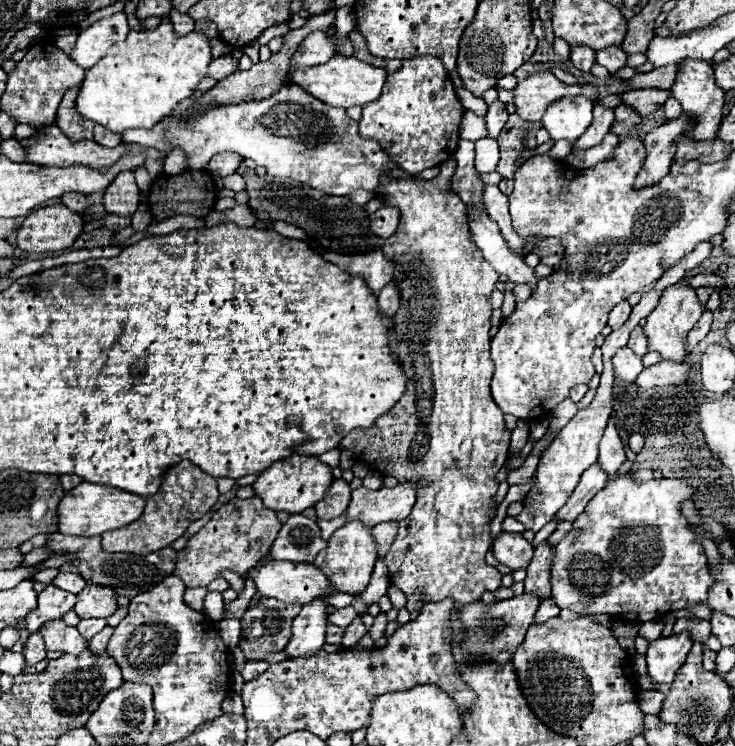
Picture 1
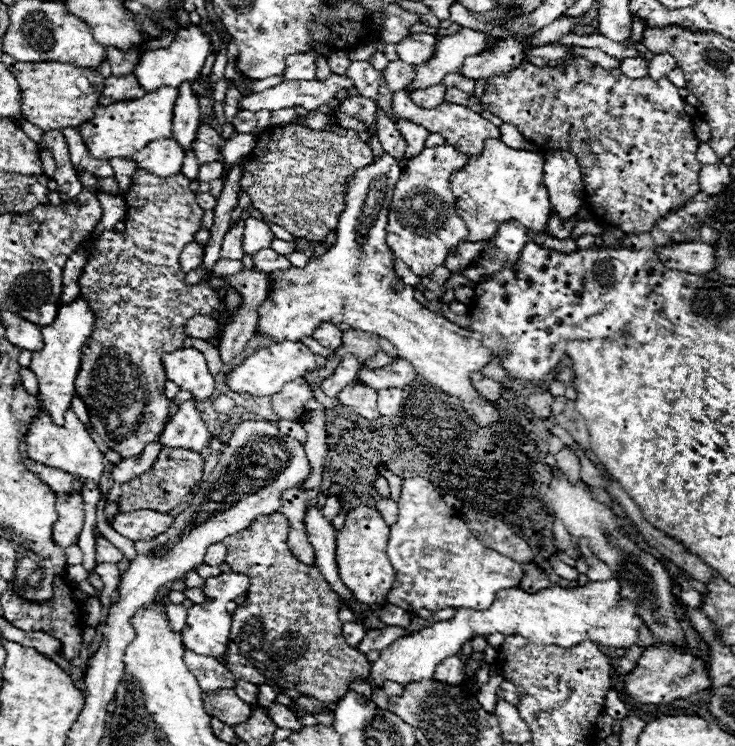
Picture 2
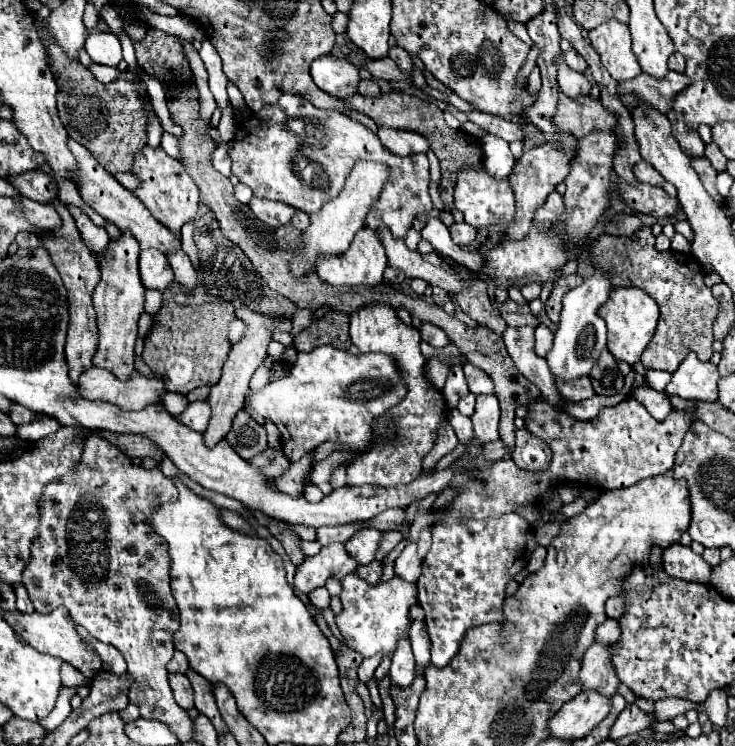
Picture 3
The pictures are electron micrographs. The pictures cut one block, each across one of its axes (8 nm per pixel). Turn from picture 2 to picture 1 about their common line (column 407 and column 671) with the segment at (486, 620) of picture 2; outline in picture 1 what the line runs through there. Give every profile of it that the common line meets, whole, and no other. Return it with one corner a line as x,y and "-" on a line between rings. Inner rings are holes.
676,634
654,640
646,652
650,682
656,686
672,684
690,648
692,648
692,640
688,638
688,634

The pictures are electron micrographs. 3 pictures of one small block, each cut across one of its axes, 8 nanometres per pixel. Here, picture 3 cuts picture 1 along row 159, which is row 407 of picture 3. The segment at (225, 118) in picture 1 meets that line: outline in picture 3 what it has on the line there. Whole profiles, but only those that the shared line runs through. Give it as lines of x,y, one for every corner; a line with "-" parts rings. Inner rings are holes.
318,346
308,354
298,352
298,360
286,376
266,384
262,390
250,390
246,400
250,402
250,408
256,414
260,414
276,424
276,428
282,434
282,452
290,462
298,462
302,456
314,452
324,442
340,444
344,448
344,450
334,450
328,458
324,458
320,462
314,462
310,468
310,474
308,474
312,484
316,484
324,494
330,494
332,492
332,486
330,486
332,472
336,468
344,466
354,456
362,454
366,450
366,446
372,442
370,424
376,418
376,410
372,408
376,396
378,396
378,416
380,416
386,410
390,410
392,406
396,406
404,398
404,394
406,394
406,386
404,386
402,378
398,376
394,362
388,356
382,356
382,354
352,356
350,352
338,350
334,346
-
196,400
196,402
190,402
188,408
180,416
176,416
176,420
196,432
204,432
208,428
210,416
212,416
212,408
208,400

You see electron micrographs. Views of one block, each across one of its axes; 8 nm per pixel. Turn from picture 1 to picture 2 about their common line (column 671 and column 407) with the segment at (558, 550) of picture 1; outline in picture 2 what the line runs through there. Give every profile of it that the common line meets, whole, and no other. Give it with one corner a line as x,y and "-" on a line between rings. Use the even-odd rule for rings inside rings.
424,478
402,480
398,500
398,520
390,526
386,544
388,560
396,570
396,580
384,600
384,604
372,604
372,610
380,610
386,604
400,606
402,610
442,610
442,608
472,608
486,610
496,592
502,588
518,588
524,578
522,564
486,548
446,506
442,496

